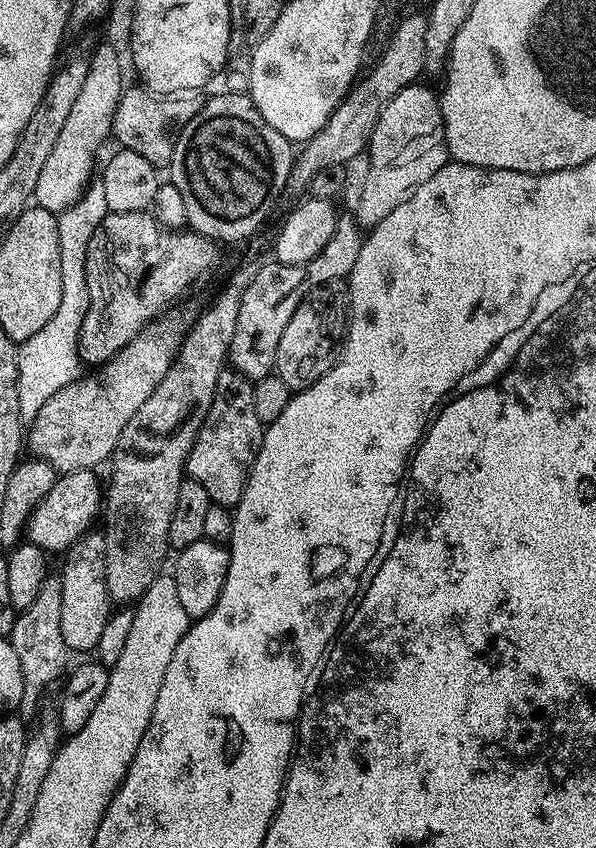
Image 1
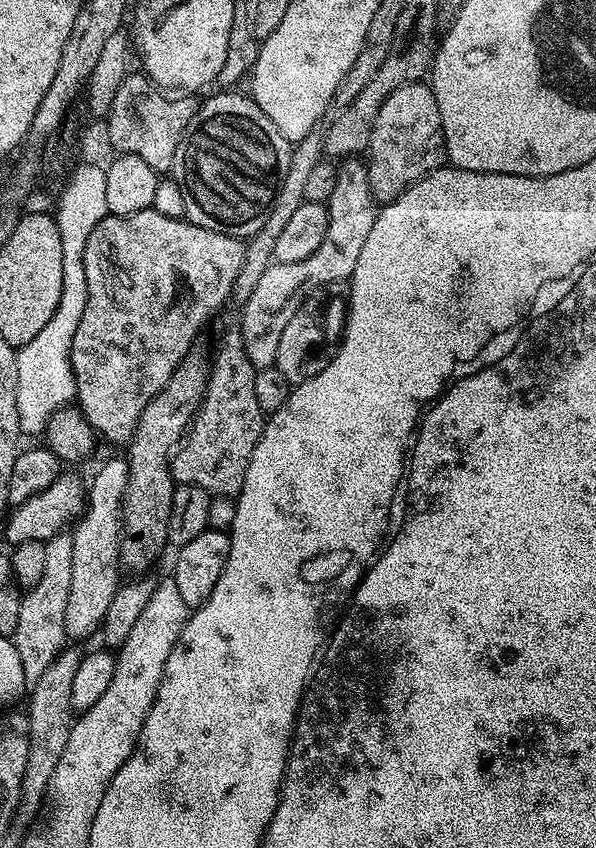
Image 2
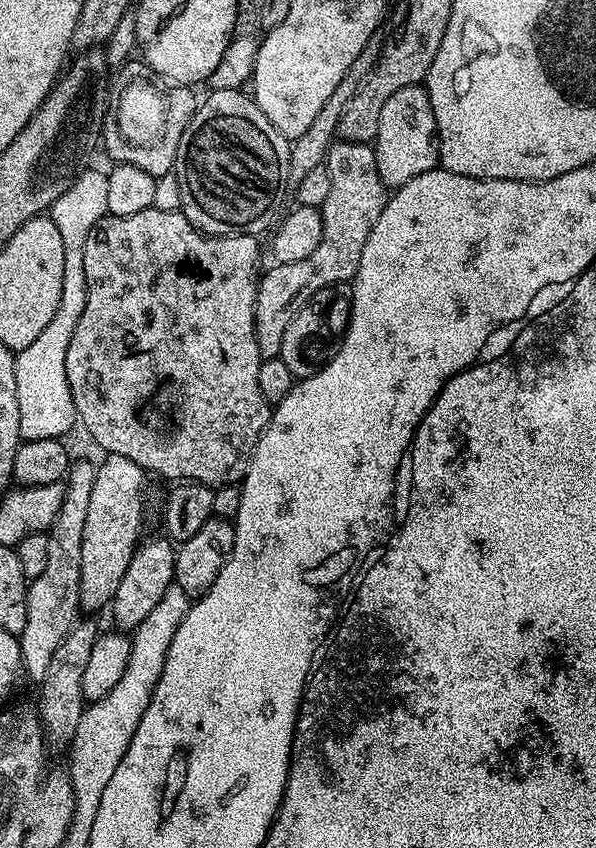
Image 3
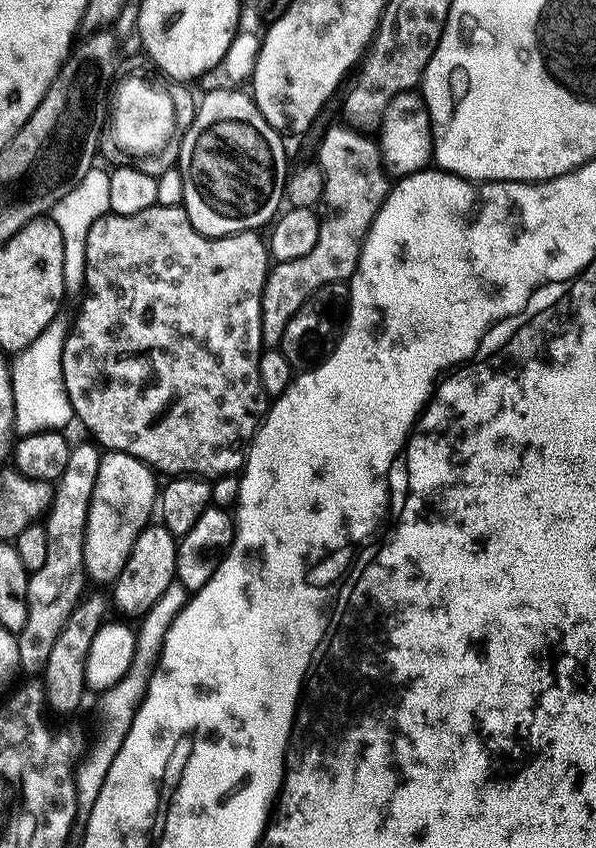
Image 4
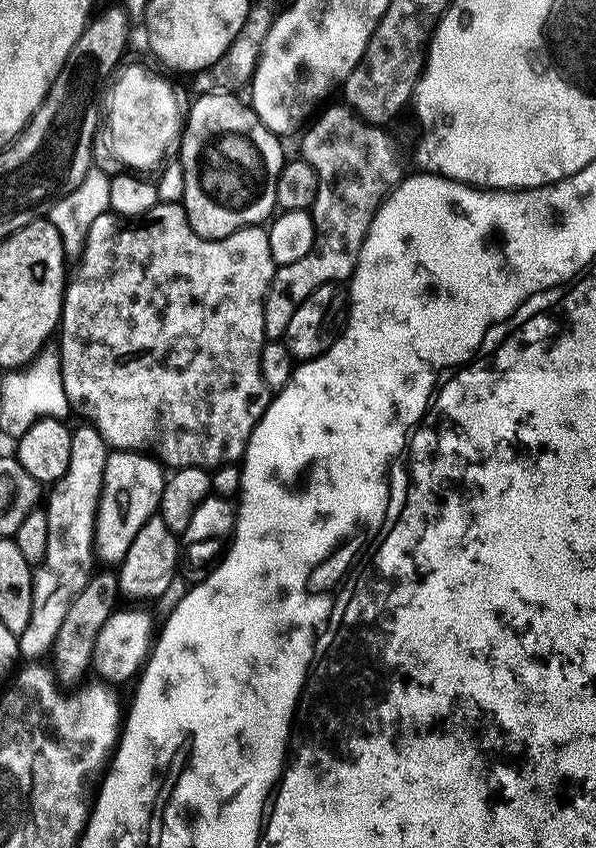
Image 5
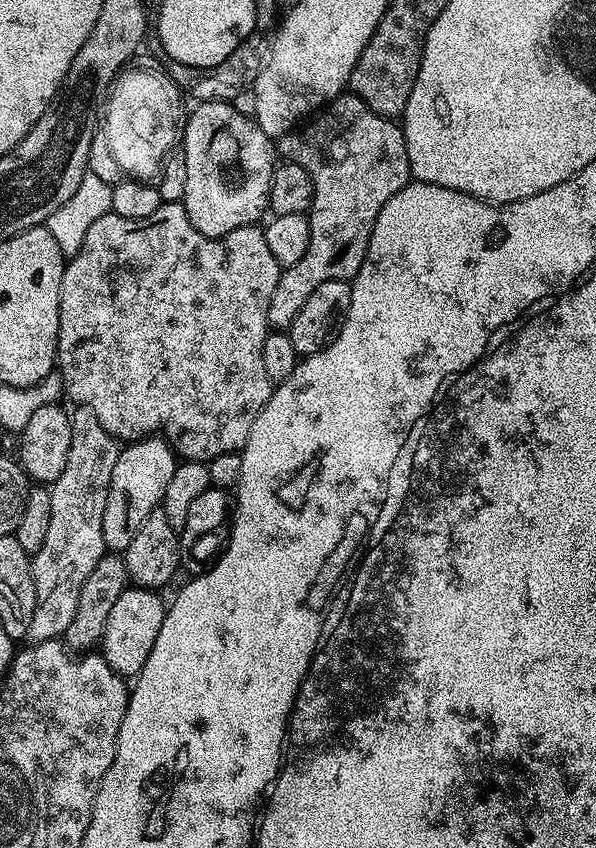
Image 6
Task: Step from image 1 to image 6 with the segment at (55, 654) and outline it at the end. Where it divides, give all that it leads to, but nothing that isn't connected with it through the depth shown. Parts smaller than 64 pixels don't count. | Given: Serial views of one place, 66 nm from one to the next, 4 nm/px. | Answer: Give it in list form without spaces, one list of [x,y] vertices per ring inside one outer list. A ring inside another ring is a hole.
[[[80,406],[71,413],[72,441],[70,442],[70,458],[66,462],[66,470],[50,486],[52,501],[50,502],[50,530],[46,530],[46,542],[42,542],[42,550],[31,557],[32,577],[36,580],[36,605],[34,618],[30,618],[30,630],[27,639],[32,644],[41,644],[47,640],[63,637],[74,610],[78,610],[78,594],[82,594],[82,586],[86,578],[98,566],[101,556],[105,555],[104,535],[102,534],[102,514],[108,497],[110,474],[114,470],[114,462],[118,462],[121,445],[94,418],[89,408]]]

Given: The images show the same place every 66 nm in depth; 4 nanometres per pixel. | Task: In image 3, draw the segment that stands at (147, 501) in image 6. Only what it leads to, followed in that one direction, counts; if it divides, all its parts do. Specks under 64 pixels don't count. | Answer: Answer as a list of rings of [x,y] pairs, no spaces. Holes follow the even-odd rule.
[[[105,455],[103,459],[104,461],[99,461],[96,470],[94,490],[90,490],[90,506],[86,510],[86,526],[82,530],[80,607],[85,611],[95,607],[107,609],[111,605],[114,594],[118,590],[118,582],[122,582],[122,574],[126,574],[126,566],[130,566],[132,556],[138,547],[138,541],[141,539],[140,522],[144,510],[145,469],[130,462],[130,458]]]

